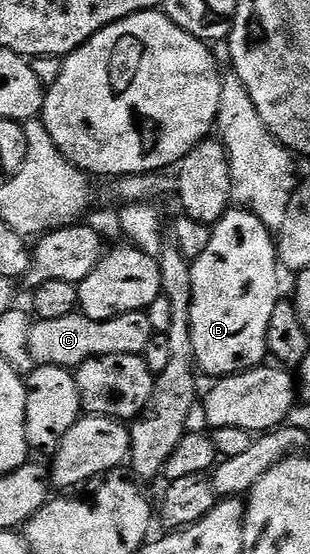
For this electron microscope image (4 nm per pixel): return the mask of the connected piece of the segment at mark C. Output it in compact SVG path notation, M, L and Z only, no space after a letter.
M131 311L122 313L113 319L91 319L83 313L77 313L70 317L57 317L55 321L45 319L33 322L30 333L30 353L33 364L41 367L67 367L75 369L94 357L106 357L107 355L143 355L146 345L150 345L154 332L150 325L150 317L147 311Z

